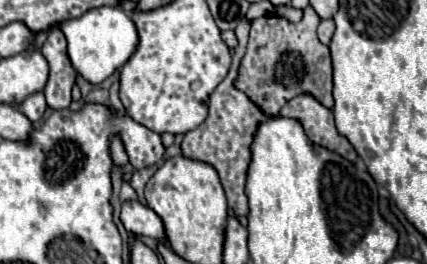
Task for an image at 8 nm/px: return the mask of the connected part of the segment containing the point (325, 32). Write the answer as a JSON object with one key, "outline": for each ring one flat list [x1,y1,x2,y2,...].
{"outline":[[322,20,318,26,318,38,322,44,330,44,330,38,334,34,334,22,332,20]]}

